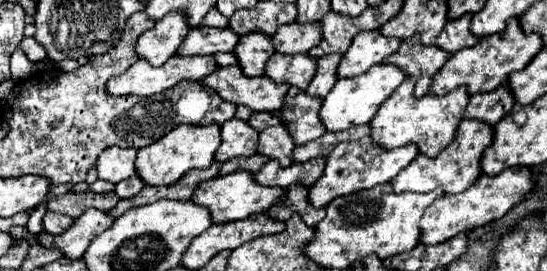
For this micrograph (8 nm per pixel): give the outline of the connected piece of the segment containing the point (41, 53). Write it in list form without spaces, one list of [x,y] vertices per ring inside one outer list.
[[[24,37],[22,39],[22,49],[24,49],[24,53],[26,53],[26,57],[30,59],[30,61],[42,61],[44,57],[46,57],[46,49],[34,39],[34,37]]]

